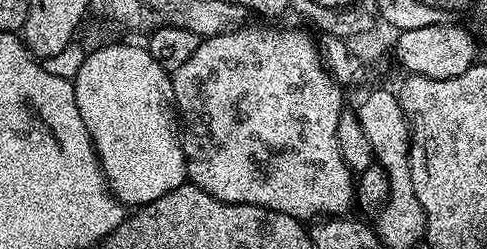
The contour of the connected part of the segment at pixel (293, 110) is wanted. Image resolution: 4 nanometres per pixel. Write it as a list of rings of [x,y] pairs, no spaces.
[[[245,24],[237,30],[228,30],[225,34],[216,34],[212,38],[201,40],[198,48],[194,48],[194,56],[190,56],[190,60],[186,60],[182,68],[171,71],[174,100],[182,127],[187,181],[223,202],[261,206],[301,220],[309,220],[308,218],[323,220],[329,216],[347,215],[354,206],[354,175],[346,168],[336,139],[336,117],[342,109],[340,103],[342,87],[325,70],[317,43],[314,38],[312,42],[310,35],[303,34],[300,30],[275,30],[272,27],[275,25],[272,24],[252,25]]]

